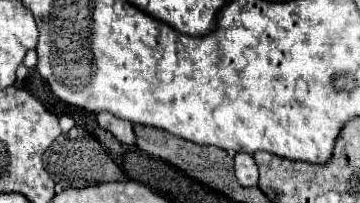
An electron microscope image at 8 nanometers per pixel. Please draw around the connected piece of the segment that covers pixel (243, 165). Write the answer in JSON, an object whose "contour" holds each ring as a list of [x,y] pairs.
{"contour":[[[237,153],[235,155],[235,175],[243,187],[257,185],[259,171],[257,171],[255,159],[249,153]]]}

